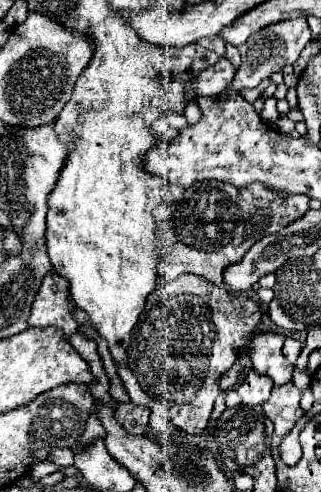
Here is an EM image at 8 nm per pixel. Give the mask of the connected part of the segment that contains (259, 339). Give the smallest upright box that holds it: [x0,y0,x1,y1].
[247,331,293,385]

